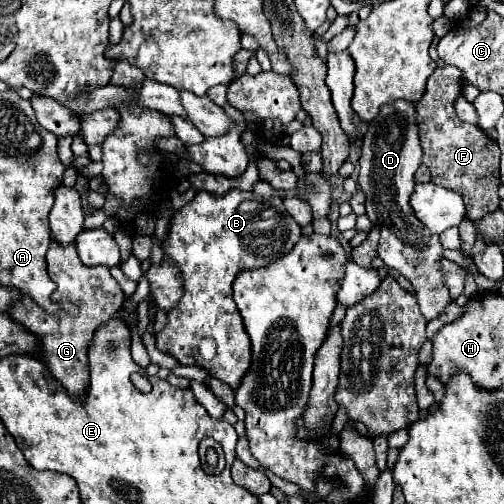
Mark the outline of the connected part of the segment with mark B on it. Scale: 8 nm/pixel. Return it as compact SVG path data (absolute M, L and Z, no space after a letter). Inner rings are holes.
M231 189L225 195L197 191L197 195L169 221L169 229L163 241L165 259L175 263L183 277L183 299L169 309L167 325L161 333L157 333L157 349L173 355L181 365L197 365L209 371L211 377L223 381L231 389L241 385L245 371L249 371L251 351L249 351L249 335L245 335L245 325L241 323L241 315L233 303L232 284L235 275L243 269L263 267L285 253L289 253L301 237L301 227L295 219L285 211L283 201L279 197L261 197L253 195L253 191Z

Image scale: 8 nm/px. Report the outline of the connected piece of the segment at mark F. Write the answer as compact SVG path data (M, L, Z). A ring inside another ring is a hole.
M453 65L437 67L427 79L427 89L417 103L417 125L421 133L423 165L429 165L431 183L455 189L465 199L467 219L477 221L499 209L499 147L477 125L465 123L455 115L453 101L463 93L461 71Z

